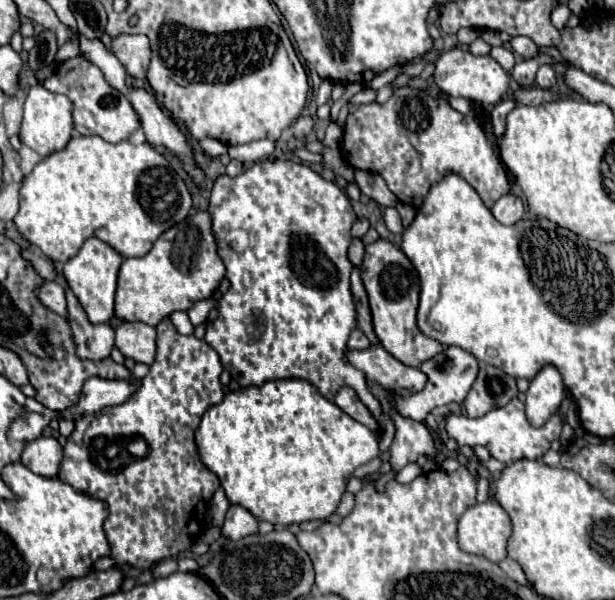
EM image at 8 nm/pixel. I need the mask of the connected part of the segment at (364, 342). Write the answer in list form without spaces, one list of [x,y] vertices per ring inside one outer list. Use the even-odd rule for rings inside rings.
[[[355,328],[353,332],[351,332],[351,336],[349,336],[349,348],[351,350],[365,350],[365,348],[369,348],[371,346],[371,342],[367,340],[367,336],[359,330],[359,328]]]

